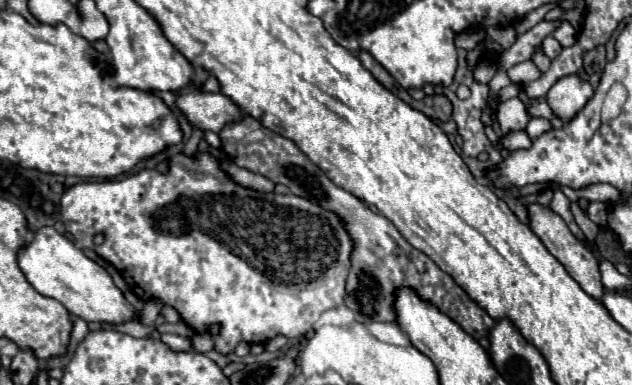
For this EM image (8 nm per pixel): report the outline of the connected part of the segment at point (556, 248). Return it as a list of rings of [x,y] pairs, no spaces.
[[[530,204],[528,206],[528,216],[530,216],[530,228],[532,232],[544,242],[544,246],[548,248],[548,252],[566,268],[566,272],[580,284],[580,288],[596,298],[596,300],[602,300],[602,294],[604,294],[604,286],[600,282],[600,268],[598,268],[598,260],[594,258],[594,254],[574,238],[574,234],[568,230],[566,222],[554,214],[550,208],[546,206],[540,206],[540,204]]]

